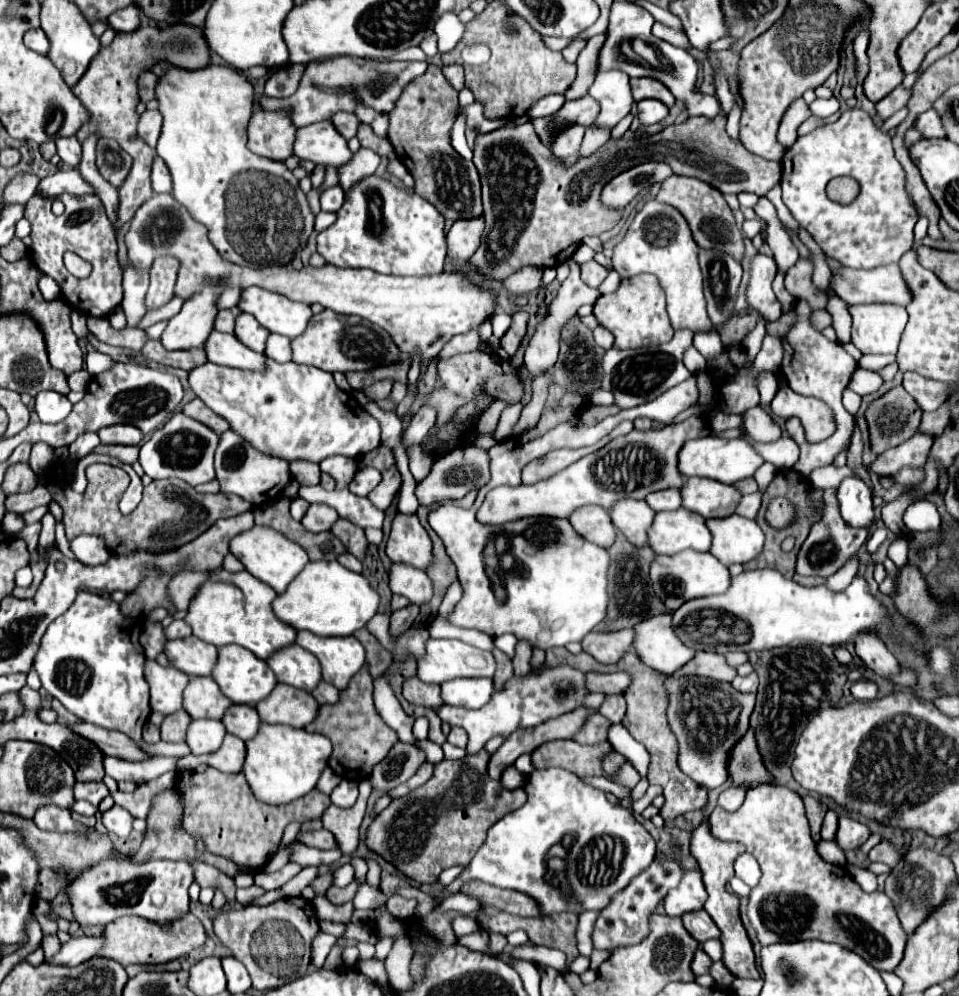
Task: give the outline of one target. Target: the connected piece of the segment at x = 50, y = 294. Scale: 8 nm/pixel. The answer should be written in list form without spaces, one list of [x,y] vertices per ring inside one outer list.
[[[43,276],[43,278],[39,280],[39,290],[41,290],[41,294],[43,294],[45,300],[55,300],[55,298],[59,296],[59,286],[57,286],[55,280],[49,278],[49,276]]]

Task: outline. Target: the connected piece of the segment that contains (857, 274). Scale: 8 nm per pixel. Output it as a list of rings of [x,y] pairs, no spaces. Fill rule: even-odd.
[[[897,264],[871,270],[837,268],[831,272],[829,286],[847,304],[893,302],[899,306],[907,306],[907,302],[911,300],[909,288]]]

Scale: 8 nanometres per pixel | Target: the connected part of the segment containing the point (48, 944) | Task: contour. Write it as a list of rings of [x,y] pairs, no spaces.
[[[45,934],[43,940],[41,940],[41,946],[45,950],[45,956],[51,958],[57,952],[57,948],[59,948],[59,938],[55,934]]]

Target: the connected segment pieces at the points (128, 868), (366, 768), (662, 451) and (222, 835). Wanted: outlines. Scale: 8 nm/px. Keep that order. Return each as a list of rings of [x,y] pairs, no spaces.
[[[115,852],[111,858],[93,864],[91,870],[83,870],[79,878],[75,878],[67,888],[67,898],[73,908],[73,916],[81,926],[105,926],[121,916],[141,916],[159,926],[167,926],[179,920],[189,912],[189,886],[193,884],[193,866],[187,862],[171,862],[171,860],[149,860],[149,862],[131,862],[127,856]]]
[[[365,666],[351,678],[349,686],[339,692],[339,700],[335,704],[319,708],[317,718],[305,726],[305,730],[327,736],[333,742],[329,768],[333,768],[337,776],[357,782],[369,778],[373,766],[387,756],[395,742],[399,742],[397,734],[381,720],[373,706],[373,678]]]
[[[689,418],[679,424],[669,424],[661,430],[633,430],[627,436],[611,440],[605,448],[581,458],[573,466],[557,472],[553,478],[541,480],[531,486],[499,486],[491,490],[477,510],[477,520],[481,524],[501,526],[505,522],[529,516],[547,516],[547,518],[567,518],[573,510],[597,504],[611,508],[621,498],[643,500],[647,494],[667,488],[679,488],[685,478],[677,470],[677,454],[687,440],[707,436],[711,430],[705,420]]]
[[[207,768],[205,772],[193,770],[177,772],[175,790],[183,800],[181,828],[191,836],[203,838],[205,848],[209,852],[233,860],[235,864],[251,872],[259,872],[265,868],[265,860],[279,846],[281,836],[289,822],[305,822],[321,818],[321,814],[329,808],[329,796],[325,796],[319,790],[311,790],[309,794],[305,794],[305,798],[293,800],[283,806],[263,804],[253,796],[241,772],[223,774],[213,768]]]

